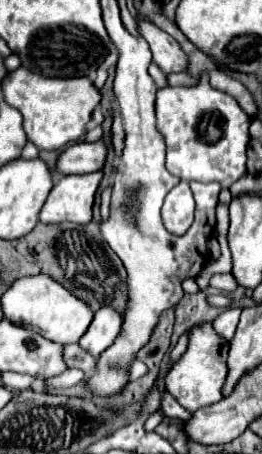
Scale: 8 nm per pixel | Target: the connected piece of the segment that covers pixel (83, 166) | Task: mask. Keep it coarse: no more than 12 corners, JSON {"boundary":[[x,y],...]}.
{"boundary":[[102,140],[76,142],[56,160],[58,174],[102,170],[106,146]]}

